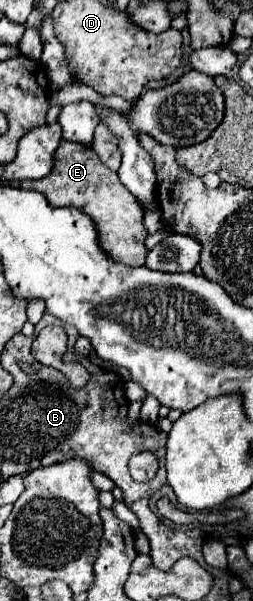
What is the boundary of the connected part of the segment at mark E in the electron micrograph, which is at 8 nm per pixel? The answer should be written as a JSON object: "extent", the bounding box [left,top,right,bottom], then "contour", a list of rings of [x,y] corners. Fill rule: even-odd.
{"extent":[19,141,147,265],"contour":[[[61,141],[57,153],[55,153],[55,167],[49,177],[43,177],[39,181],[21,181],[19,187],[39,191],[47,197],[49,205],[53,207],[65,207],[73,205],[81,211],[85,211],[99,231],[101,247],[115,259],[125,265],[145,265],[147,257],[147,229],[143,225],[145,209],[139,205],[139,201],[121,185],[115,171],[109,171],[93,153],[89,145],[81,145],[75,141]]]}

